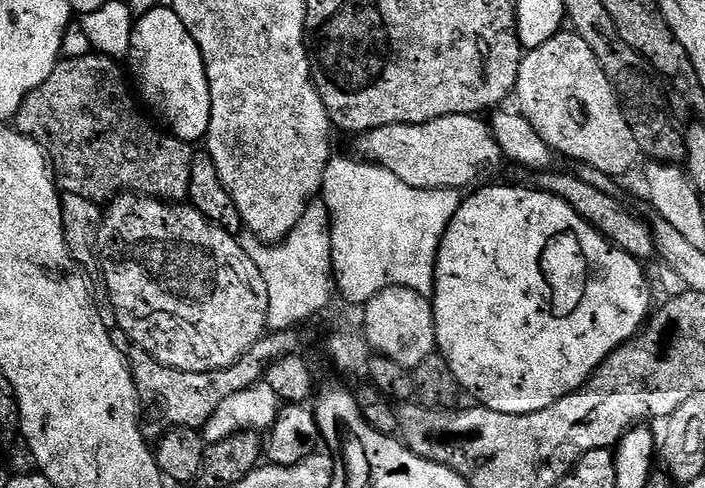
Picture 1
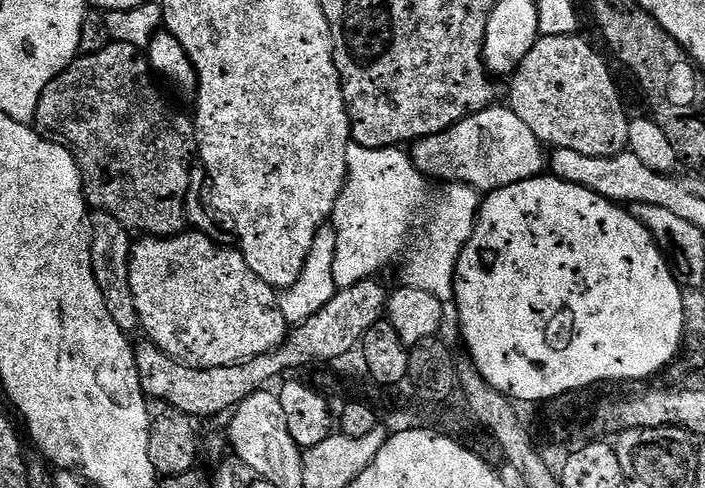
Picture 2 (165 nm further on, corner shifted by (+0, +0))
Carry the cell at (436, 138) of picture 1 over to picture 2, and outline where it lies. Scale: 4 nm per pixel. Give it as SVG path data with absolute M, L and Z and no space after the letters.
M511 106L500 107L476 112L462 118L445 132L415 141L410 148L413 166L433 181L469 184L481 194L497 192L500 188L545 175L545 145L540 143L534 130L514 114Z

